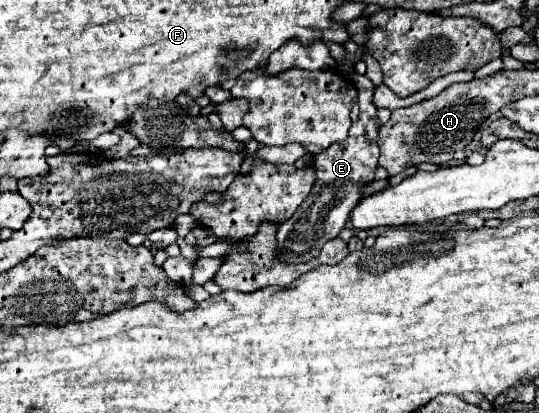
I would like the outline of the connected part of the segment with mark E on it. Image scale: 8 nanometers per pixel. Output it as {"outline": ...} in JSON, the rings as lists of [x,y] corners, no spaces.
{"outline":[[[355,76],[355,86],[359,90],[361,114],[355,124],[351,124],[349,136],[343,142],[331,144],[327,150],[313,156],[313,168],[317,170],[317,180],[307,196],[307,200],[297,208],[297,212],[279,226],[277,230],[277,258],[285,264],[309,262],[319,256],[323,244],[331,238],[337,238],[341,228],[349,220],[349,212],[363,196],[363,186],[375,180],[375,168],[379,158],[379,126],[377,126],[377,108],[373,106],[373,82],[367,76]]]}

